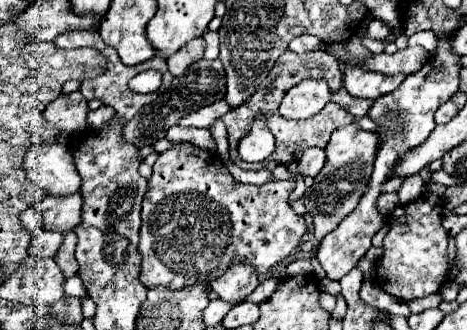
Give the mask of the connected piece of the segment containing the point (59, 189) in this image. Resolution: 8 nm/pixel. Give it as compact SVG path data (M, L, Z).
M39 145L33 147L23 161L27 179L43 193L65 197L81 187L81 177L75 169L71 151L65 145Z

